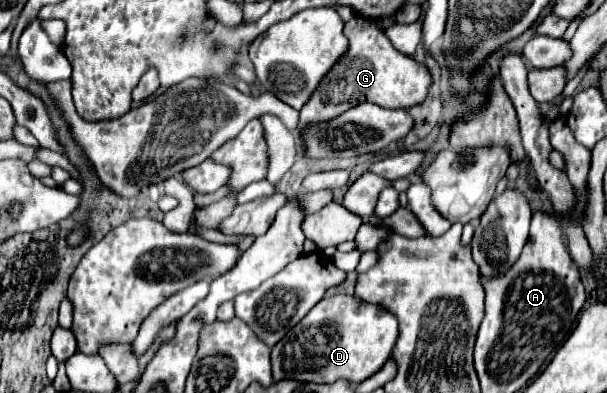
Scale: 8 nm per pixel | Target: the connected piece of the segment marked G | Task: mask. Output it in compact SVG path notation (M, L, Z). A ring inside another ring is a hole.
M356 16L350 22L346 22L344 34L350 40L350 48L338 60L338 64L328 72L328 76L320 82L318 90L300 110L300 126L298 126L300 130L304 130L308 124L318 124L338 118L342 116L342 112L348 112L350 108L362 102L372 102L382 108L394 110L394 108L412 108L416 104L422 104L422 100L426 100L428 96L432 84L428 68L418 60L398 52L376 22Z

